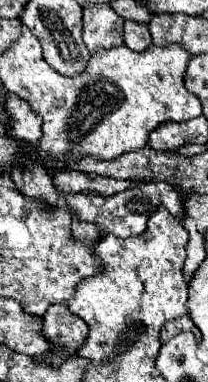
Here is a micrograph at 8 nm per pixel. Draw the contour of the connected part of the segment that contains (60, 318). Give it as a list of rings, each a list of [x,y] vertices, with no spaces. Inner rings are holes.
[[[67,303],[51,305],[51,307],[45,311],[43,321],[45,321],[45,325],[43,325],[43,335],[51,341],[53,349],[45,355],[45,361],[37,361],[37,363],[45,363],[45,365],[61,365],[61,361],[67,361],[67,357],[75,355],[77,349],[83,347],[83,341],[87,339],[87,333],[89,333],[87,323],[85,323],[83,319],[75,317],[75,315],[69,311]]]

